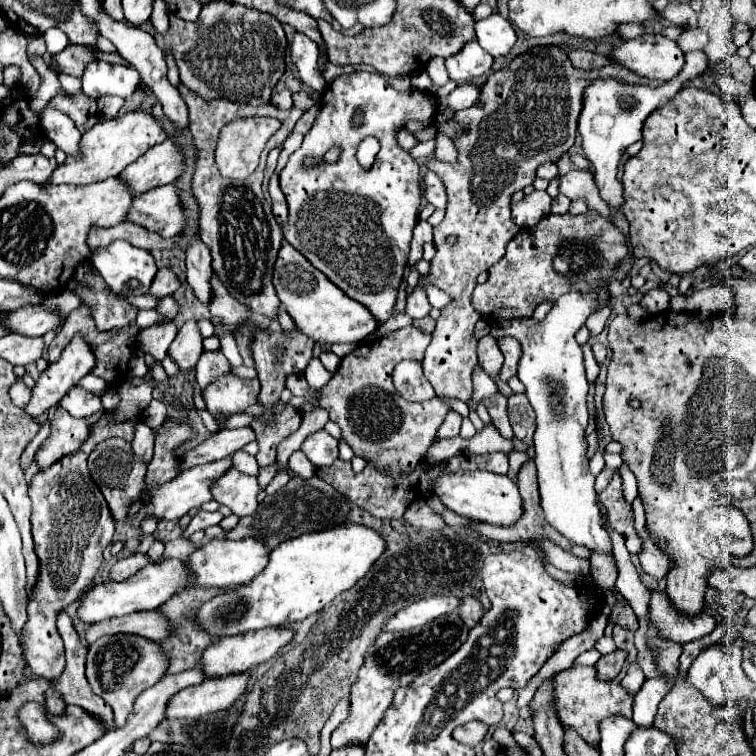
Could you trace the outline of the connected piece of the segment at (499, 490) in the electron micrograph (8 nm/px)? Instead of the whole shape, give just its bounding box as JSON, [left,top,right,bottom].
[434,470,524,528]

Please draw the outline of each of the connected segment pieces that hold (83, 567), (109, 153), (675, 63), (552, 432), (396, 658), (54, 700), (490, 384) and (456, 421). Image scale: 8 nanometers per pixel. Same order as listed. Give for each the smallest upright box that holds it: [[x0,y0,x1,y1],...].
[[20,410,142,682],[50,110,168,184],[610,34,684,80],[490,292,612,552],[332,612,468,748],[46,688,66,714],[472,372,498,408],[436,412,462,438]]

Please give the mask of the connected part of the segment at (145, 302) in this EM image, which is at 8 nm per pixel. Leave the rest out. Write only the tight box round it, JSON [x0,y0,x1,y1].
[128,294,158,308]

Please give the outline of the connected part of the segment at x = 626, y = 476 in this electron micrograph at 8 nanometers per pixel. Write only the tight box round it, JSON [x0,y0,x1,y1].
[621,463,638,505]

